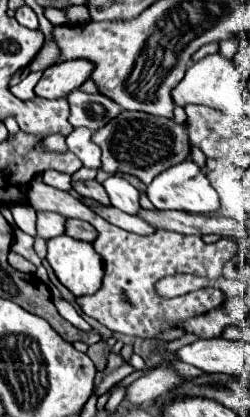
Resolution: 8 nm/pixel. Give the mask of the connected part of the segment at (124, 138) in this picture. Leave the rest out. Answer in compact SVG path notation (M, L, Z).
M121 112L113 122L93 132L93 142L103 150L101 168L109 174L133 174L149 184L157 174L189 156L189 136L183 124L145 112Z

